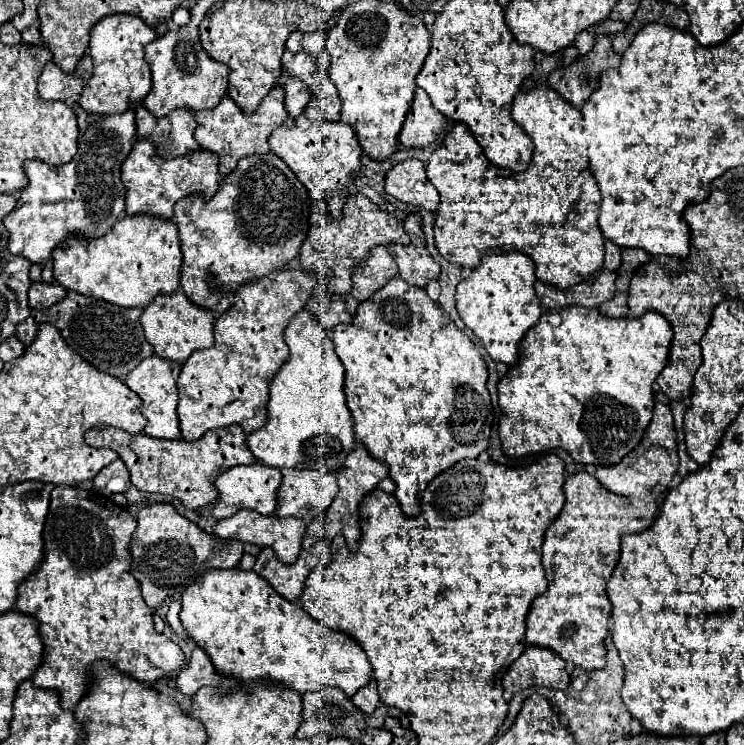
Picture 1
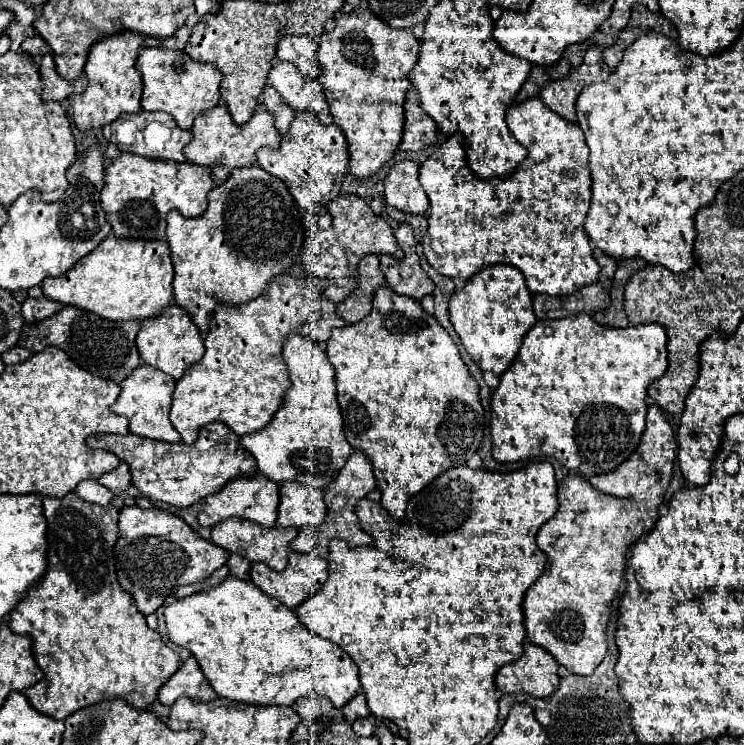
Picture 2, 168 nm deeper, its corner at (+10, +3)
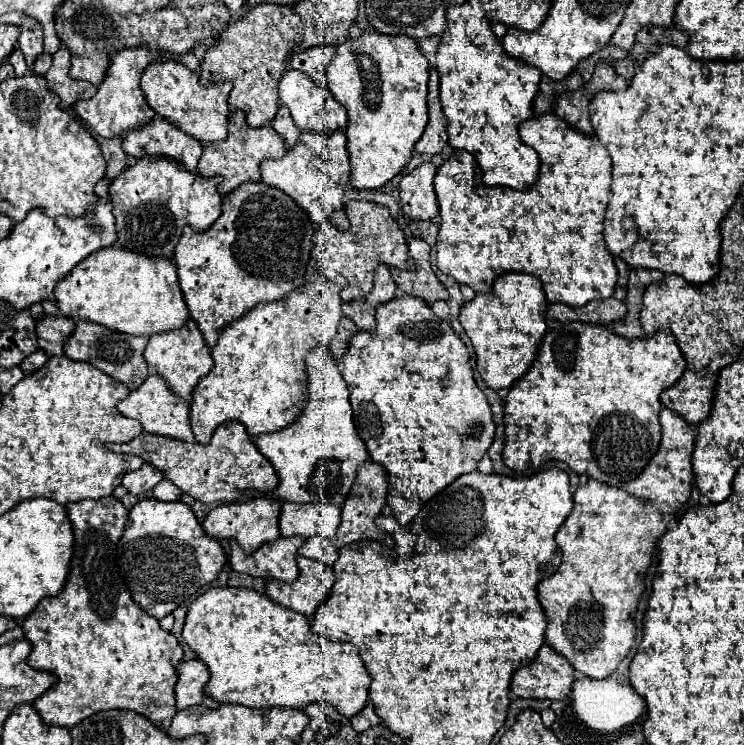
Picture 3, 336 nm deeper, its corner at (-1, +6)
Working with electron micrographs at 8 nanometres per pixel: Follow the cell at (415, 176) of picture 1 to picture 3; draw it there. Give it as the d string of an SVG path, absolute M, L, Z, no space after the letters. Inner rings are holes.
M422 163L412 173L404 175L400 181L400 203L402 211L412 221L432 221L438 217L438 201L434 193L436 167L432 163Z

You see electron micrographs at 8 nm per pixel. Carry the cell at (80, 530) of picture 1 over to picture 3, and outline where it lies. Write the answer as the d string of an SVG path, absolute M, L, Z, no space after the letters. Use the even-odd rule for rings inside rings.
M114 497L96 501L86 499L84 503L70 503L66 509L76 537L68 583L60 595L42 599L36 611L30 613L22 625L24 635L32 645L28 665L38 671L50 671L58 677L58 681L32 705L46 725L64 729L72 729L82 719L108 709L128 709L144 715L154 725L160 725L176 715L176 665L182 661L184 651L172 633L162 631L158 621L132 601L124 581L116 573L114 549L120 533L124 533L128 509Z

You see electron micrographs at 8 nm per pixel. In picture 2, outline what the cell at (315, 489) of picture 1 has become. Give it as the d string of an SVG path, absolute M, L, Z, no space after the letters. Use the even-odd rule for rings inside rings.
M281 482L279 496L281 496L281 502L279 502L279 516L275 526L305 528L305 526L319 526L325 520L327 506L323 502L323 490L313 490L299 482Z

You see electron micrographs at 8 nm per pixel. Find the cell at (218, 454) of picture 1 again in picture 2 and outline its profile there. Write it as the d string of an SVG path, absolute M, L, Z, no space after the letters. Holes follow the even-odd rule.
M211 422L207 426L203 426L199 430L199 438L193 444L169 444L169 442L159 442L159 440L151 440L151 438L143 438L137 434L127 434L127 436L117 436L117 434L93 434L87 438L87 446L89 448L103 448L113 452L119 460L129 464L129 472L131 472L131 484L149 500L153 502L165 502L171 504L175 508L187 508L193 502L203 500L209 494L219 492L227 480L237 478L237 476L247 476L247 474L255 474L257 472L257 464L255 458L239 446L239 436L223 422Z

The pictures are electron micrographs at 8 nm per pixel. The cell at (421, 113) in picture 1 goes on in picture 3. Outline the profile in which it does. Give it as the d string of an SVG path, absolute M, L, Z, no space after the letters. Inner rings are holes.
M432 65L430 67L430 81L428 81L428 125L422 135L422 139L416 143L416 151L422 155L438 155L442 153L444 145L448 143L448 133L446 133L446 117L438 99L438 71Z

